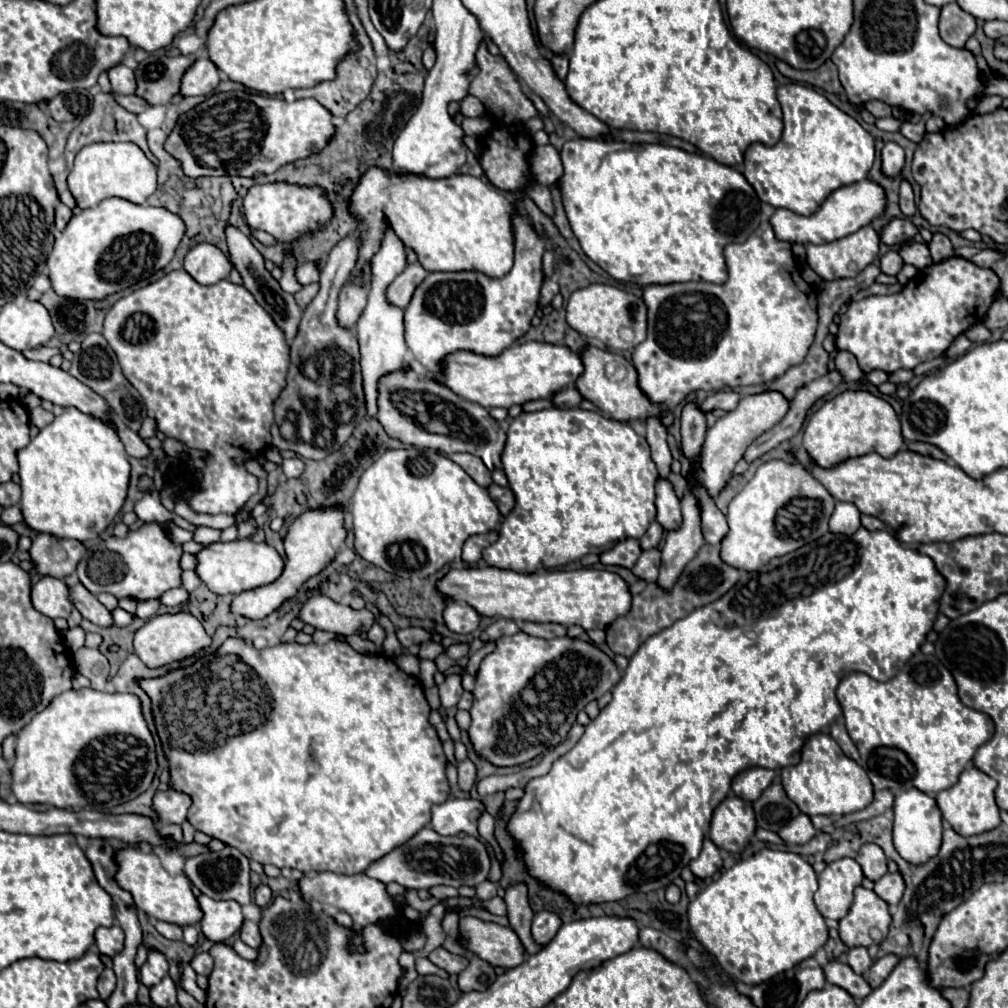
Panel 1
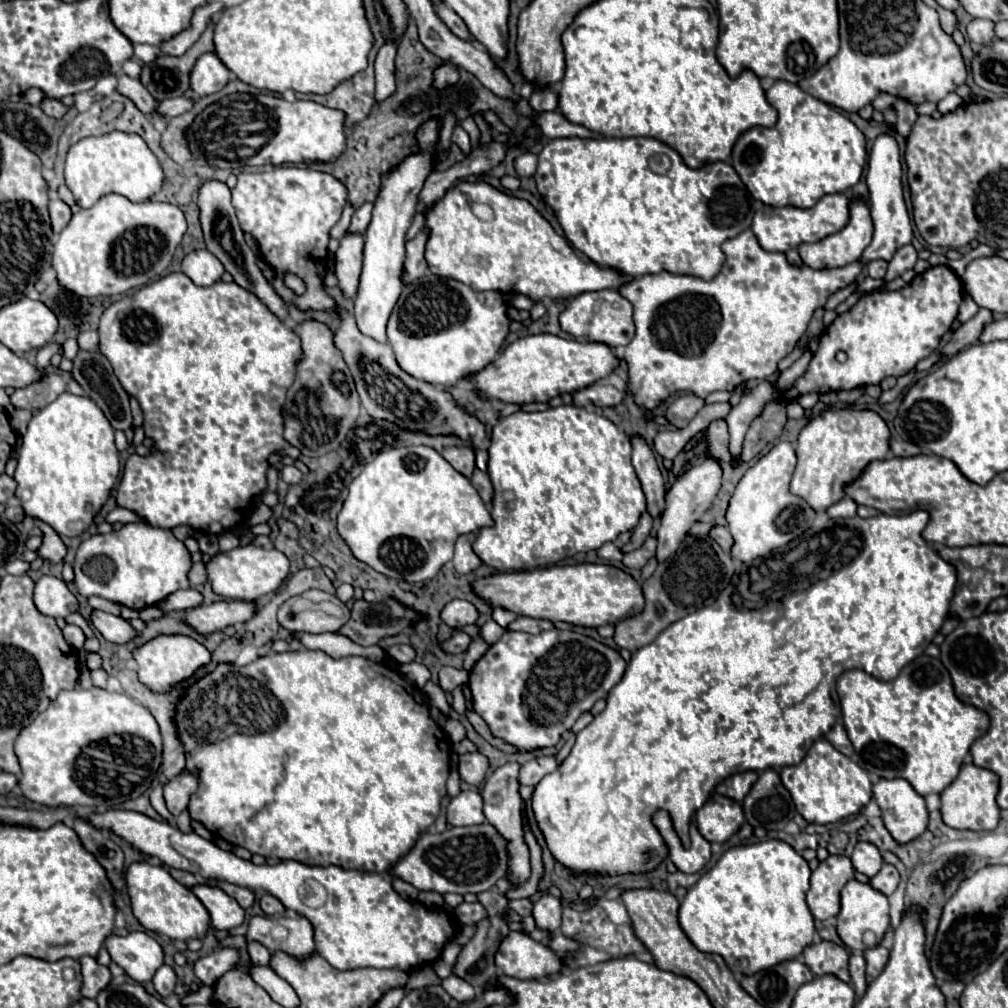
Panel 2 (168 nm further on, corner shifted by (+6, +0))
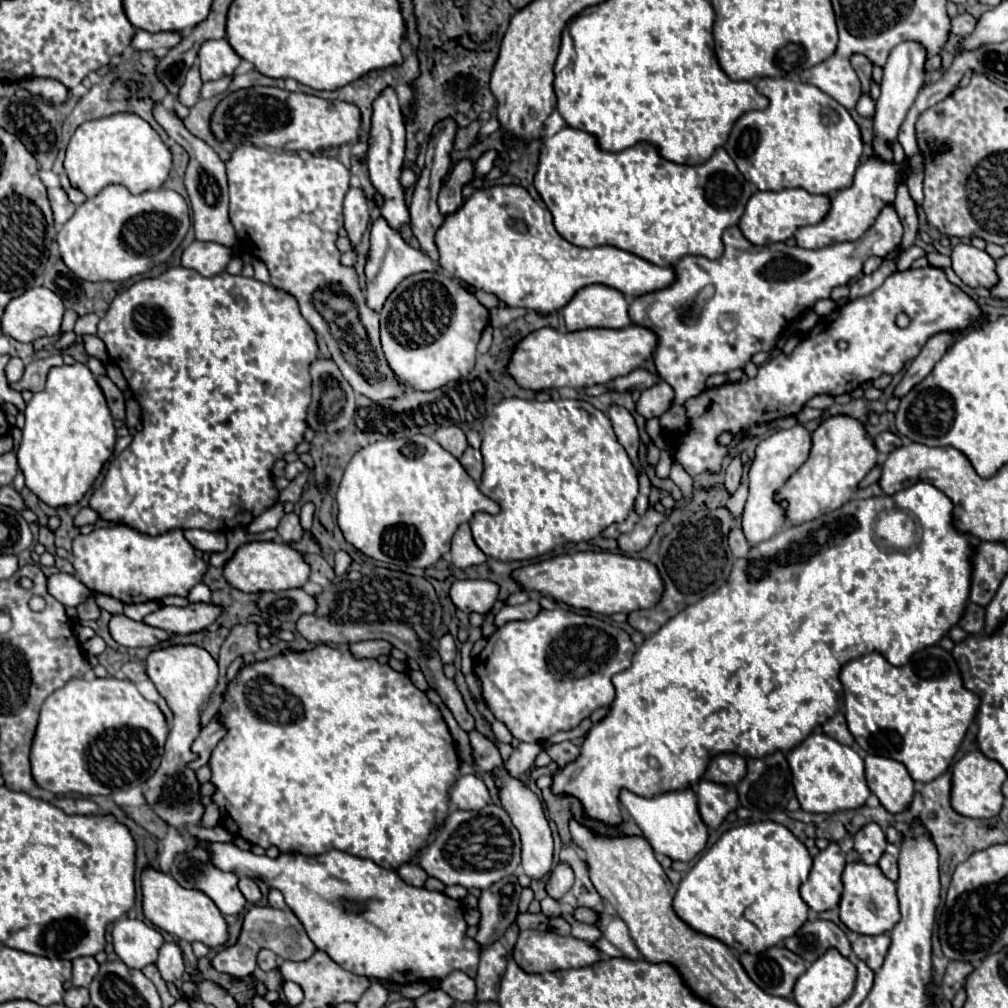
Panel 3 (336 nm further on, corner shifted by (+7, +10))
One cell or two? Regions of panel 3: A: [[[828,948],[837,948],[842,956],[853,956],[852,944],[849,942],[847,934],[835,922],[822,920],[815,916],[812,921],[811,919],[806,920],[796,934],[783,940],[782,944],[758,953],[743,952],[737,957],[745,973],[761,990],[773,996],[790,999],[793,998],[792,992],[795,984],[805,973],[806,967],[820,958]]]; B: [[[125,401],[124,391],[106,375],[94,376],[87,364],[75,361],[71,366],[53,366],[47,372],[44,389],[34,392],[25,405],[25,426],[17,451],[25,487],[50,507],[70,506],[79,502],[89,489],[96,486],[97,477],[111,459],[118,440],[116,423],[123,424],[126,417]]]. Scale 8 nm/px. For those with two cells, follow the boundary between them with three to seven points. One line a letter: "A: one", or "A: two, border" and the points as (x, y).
A: two, border (781, 944), (796, 953), (807, 965)
B: two, border (97, 377), (96, 382), (105, 398), (111, 417), (116, 422)

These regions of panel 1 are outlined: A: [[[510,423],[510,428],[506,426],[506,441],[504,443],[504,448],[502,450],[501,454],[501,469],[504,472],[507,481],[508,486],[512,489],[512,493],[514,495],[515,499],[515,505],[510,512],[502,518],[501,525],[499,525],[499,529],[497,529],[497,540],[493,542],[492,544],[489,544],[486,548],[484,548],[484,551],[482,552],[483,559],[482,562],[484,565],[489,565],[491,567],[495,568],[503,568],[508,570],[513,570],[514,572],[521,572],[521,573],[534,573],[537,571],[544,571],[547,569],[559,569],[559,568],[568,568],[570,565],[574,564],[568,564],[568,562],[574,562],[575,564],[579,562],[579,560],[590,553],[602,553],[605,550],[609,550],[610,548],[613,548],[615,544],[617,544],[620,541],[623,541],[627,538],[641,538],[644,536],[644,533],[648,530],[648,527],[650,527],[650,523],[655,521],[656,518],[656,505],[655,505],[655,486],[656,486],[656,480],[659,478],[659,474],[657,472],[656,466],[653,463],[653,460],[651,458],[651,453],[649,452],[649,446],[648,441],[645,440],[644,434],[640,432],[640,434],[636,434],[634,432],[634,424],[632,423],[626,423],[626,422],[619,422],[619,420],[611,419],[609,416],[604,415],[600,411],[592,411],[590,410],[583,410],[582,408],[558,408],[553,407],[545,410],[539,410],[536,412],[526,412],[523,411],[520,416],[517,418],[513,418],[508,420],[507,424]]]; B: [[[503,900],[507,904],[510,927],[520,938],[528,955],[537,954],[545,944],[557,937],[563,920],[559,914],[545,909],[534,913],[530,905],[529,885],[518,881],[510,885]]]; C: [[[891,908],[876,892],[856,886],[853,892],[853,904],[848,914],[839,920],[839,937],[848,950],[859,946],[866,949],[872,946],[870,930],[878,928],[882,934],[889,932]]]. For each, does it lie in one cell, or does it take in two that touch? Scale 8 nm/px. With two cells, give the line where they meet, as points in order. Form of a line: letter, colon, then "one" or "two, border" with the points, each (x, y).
A: one
B: two, border (535, 913), (530, 922), (530, 934), (543, 945)
C: one

